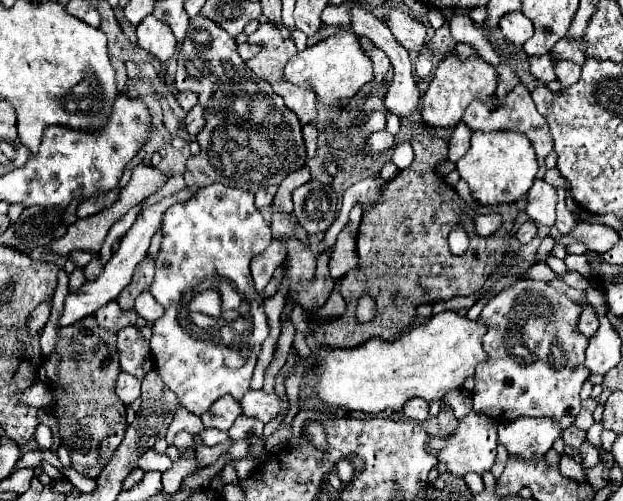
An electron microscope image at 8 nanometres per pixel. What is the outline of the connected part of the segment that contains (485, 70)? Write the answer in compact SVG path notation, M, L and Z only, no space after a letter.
M455 49L447 51L445 57L439 61L433 81L429 83L427 93L423 95L423 123L433 127L455 127L461 121L465 107L471 99L487 99L495 93L497 87L497 69L489 65L485 59L471 55L461 59Z

